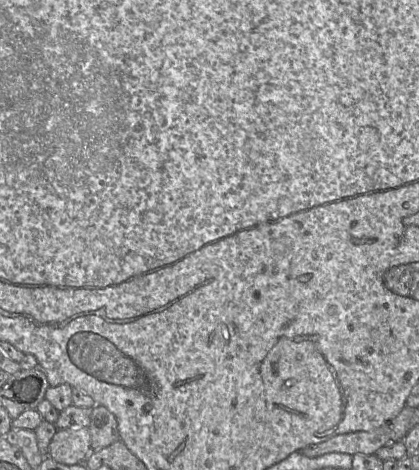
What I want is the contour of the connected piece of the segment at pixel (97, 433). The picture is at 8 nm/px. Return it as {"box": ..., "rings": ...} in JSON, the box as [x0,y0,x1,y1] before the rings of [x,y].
{"box":[89,405,121,451],"rings":[[[95,405],[92,409],[89,426],[92,451],[100,450],[121,440],[114,414],[102,405]]]}

